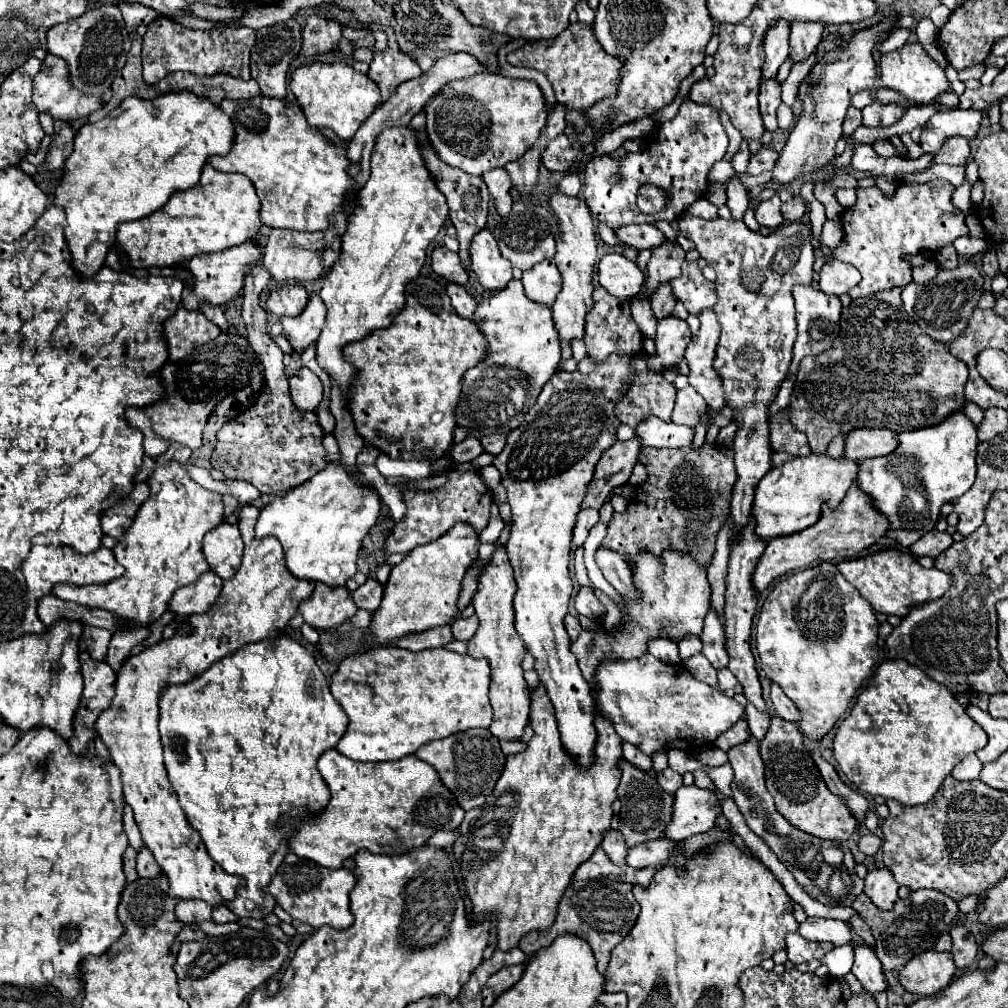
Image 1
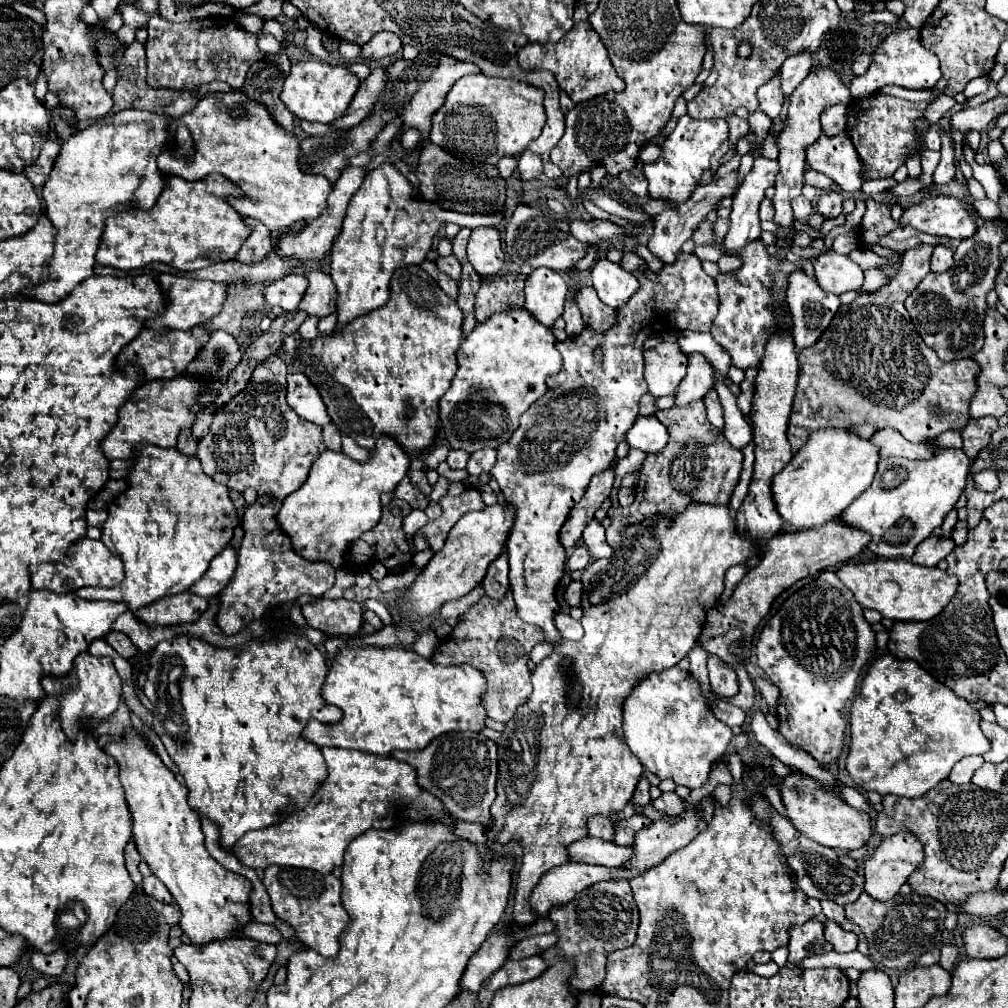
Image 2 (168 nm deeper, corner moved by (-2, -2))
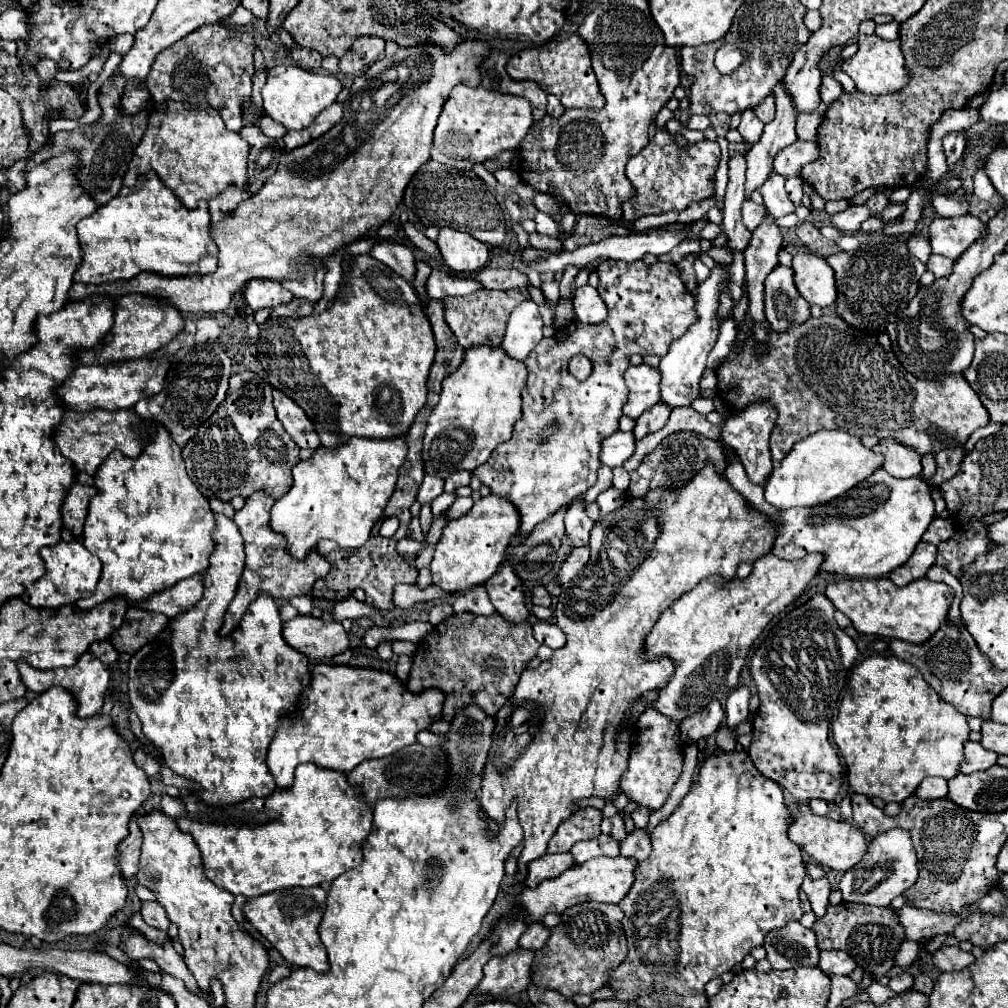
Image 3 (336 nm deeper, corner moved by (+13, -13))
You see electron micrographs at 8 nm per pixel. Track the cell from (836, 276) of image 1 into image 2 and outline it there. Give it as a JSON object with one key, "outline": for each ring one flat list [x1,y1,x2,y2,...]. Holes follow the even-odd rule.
{"outline":[[834,250,824,252,814,262,814,276,824,292,832,292,836,296,848,290,860,290,864,282,864,272,856,262,848,256,836,254]]}

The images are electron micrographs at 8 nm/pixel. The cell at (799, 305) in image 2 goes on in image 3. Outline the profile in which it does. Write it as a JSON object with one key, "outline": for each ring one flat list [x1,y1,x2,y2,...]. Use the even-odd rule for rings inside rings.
{"outline":[[777,265,765,279,765,315,775,331,787,331,811,317,809,303,797,295,791,267]]}

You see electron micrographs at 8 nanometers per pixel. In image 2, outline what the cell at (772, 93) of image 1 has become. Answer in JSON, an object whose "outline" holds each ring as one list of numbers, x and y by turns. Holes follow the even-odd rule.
{"outline":[[758,110,756,112,752,112,750,116,748,116,748,124,750,124,750,130,752,130,752,134,756,136,756,150,760,150,762,148,762,142,764,142,764,138,768,136,768,132,770,132,770,126,772,126,772,122,768,120,768,116,764,116,764,114,760,114]]}

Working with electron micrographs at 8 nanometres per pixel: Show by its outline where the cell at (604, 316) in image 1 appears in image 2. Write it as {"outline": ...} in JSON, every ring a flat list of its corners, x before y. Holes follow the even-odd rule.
{"outline":[[580,286,576,292,576,302,582,310,582,318,586,322,586,326,592,328,612,328,612,324,616,324,616,310,608,308,594,292,594,288,590,286]]}

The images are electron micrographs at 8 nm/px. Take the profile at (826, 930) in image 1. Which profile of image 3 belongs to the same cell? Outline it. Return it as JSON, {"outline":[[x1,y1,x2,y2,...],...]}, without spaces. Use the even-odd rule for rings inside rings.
{"outline":[[821,951,817,967,827,975,849,975,857,965,845,951]]}

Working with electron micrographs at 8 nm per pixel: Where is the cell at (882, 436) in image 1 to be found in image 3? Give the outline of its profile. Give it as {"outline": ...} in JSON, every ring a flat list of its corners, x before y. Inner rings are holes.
{"outline":[[893,439,879,441,873,451,885,457,883,469,893,477,917,477,921,475,921,455,911,447,905,447]]}

